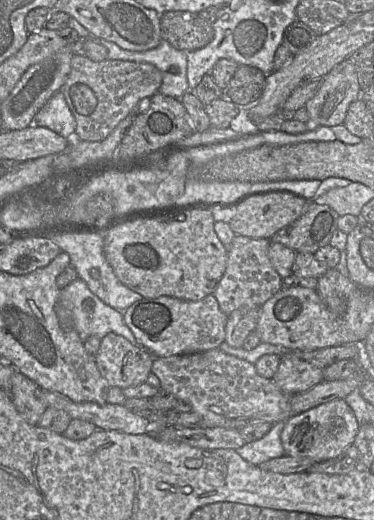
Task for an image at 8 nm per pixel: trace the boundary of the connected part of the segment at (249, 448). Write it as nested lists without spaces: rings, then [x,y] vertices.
[[[285,421],[274,423],[262,438],[246,443],[236,449],[236,452],[247,462],[257,466],[284,456],[285,450],[281,441],[281,433],[285,424]]]

